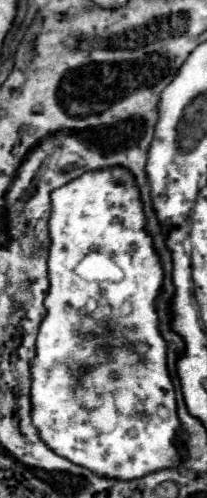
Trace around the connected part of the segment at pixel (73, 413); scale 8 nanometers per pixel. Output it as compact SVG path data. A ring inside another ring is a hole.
M112 167L112 169L100 169L100 171L90 171L90 173L84 173L80 179L56 189L52 193L52 215L50 215L50 221L48 221L48 229L50 229L50 257L48 257L48 277L50 277L50 289L48 289L48 297L44 301L46 309L48 309L48 315L46 319L42 321L40 325L40 331L38 331L38 339L36 339L36 359L32 361L32 421L36 425L36 429L40 431L40 437L42 441L58 455L66 457L68 461L76 463L76 465L82 465L86 469L90 469L92 473L98 473L98 475L104 475L104 477L114 477L114 479L136 479L136 477L144 477L152 471L160 471L160 469L166 469L166 467L176 467L180 463L180 453L178 453L178 447L176 447L176 429L180 425L178 421L178 415L176 415L176 399L174 399L174 387L172 387L172 381L170 379L167 370L167 358L166 341L161 338L161 334L157 330L158 317L156 317L156 311L154 311L154 297L160 293L160 285L162 285L162 265L158 261L158 255L154 253L152 249L152 239L150 235L144 231L144 223L146 223L146 217L142 213L142 203L138 199L138 189L136 189L136 183L134 183L134 177L126 171L126 169L118 169L118 167ZM92 251L100 251L100 253L106 253L116 265L120 265L120 269L124 271L124 279L118 281L118 283L112 283L112 281L104 281L104 283L98 283L102 281L102 273L98 275L86 275L90 277L90 281L84 281L86 277L82 273L86 273L86 261L84 255L86 253L92 253ZM88 299L96 299L100 307L104 305L110 305L113 309L114 325L104 325L104 327L98 327L90 333L80 333L80 323L82 323L82 317L86 315L84 307L86 307L86 301ZM138 345L147 345L146 351L138 351L136 347ZM112 371L118 375L118 379L112 377ZM110 392L114 396L115 405L118 413L118 425L114 431L110 433L102 433L98 429L94 429L90 423L88 423L88 413L92 409L97 408L102 403L101 393Z

